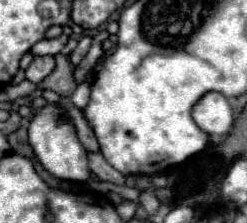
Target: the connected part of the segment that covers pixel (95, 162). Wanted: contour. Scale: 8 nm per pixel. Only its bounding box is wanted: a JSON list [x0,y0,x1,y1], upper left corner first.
[87,151,125,185]

